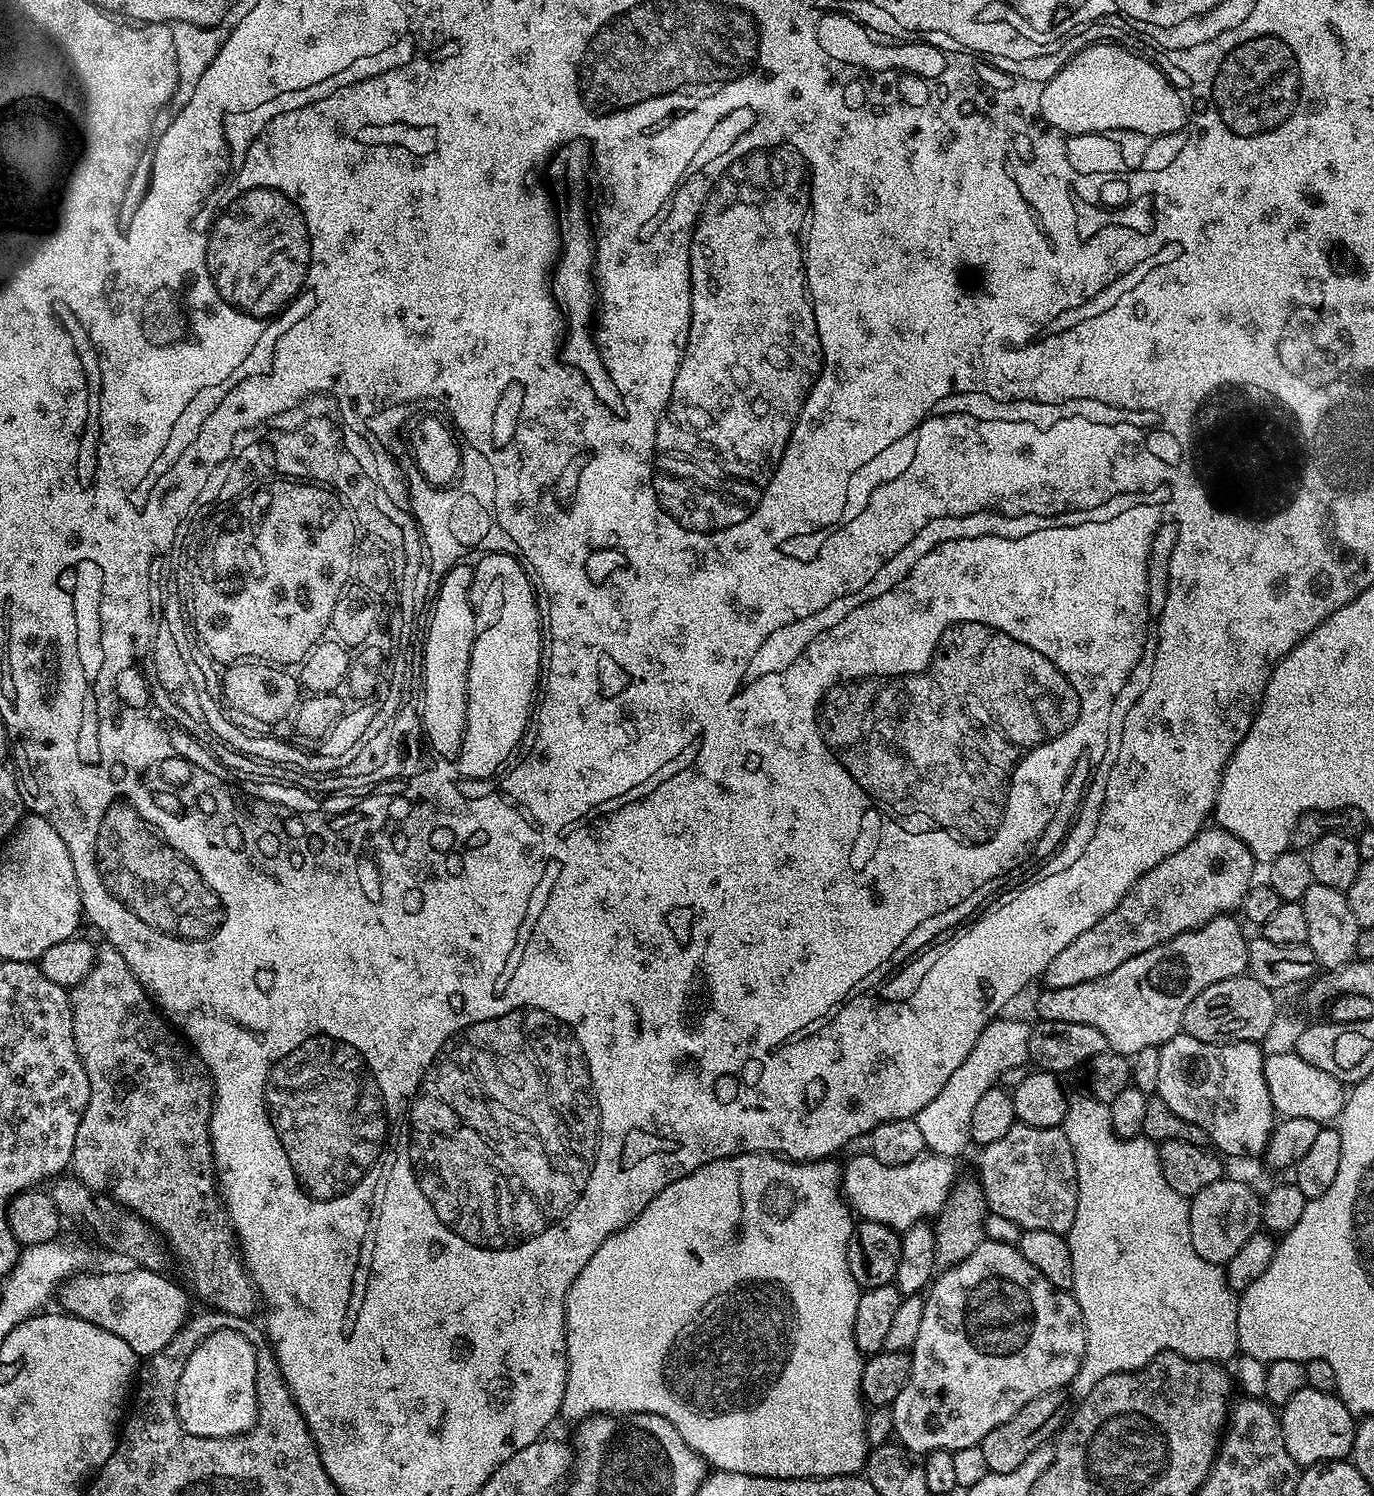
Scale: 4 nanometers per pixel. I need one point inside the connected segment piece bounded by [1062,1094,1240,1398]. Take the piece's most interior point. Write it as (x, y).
(1142, 1288)

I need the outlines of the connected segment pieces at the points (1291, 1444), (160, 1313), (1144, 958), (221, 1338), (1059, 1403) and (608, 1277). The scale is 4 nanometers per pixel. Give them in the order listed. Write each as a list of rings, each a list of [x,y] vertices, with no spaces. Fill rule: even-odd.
[[[1303,1388],[1298,1390],[1298,1394],[1294,1394],[1294,1398],[1290,1398],[1290,1402],[1282,1406],[1279,1417],[1286,1450],[1298,1466],[1340,1462],[1352,1451],[1357,1421],[1350,1410],[1346,1410],[1339,1395]]]
[[[132,1266],[129,1269],[129,1272],[87,1270],[76,1273],[59,1289],[58,1301],[60,1300],[61,1304],[59,1307],[67,1315],[82,1318],[102,1330],[110,1330],[110,1334],[118,1334],[118,1338],[122,1338],[122,1342],[126,1342],[126,1346],[130,1346],[130,1350],[134,1350],[136,1357],[147,1358],[158,1354],[158,1350],[165,1348],[174,1338],[174,1334],[178,1334],[178,1330],[185,1320],[189,1319],[189,1293],[187,1291],[184,1293],[174,1281],[167,1280],[164,1272],[152,1272],[149,1268],[139,1266]]]
[[[1232,914],[1216,916],[1193,932],[1183,932],[1142,954],[1134,954],[1134,958],[1126,958],[1118,970],[1110,970],[1110,974],[1102,978],[1078,982],[1078,986],[1044,988],[1036,1000],[1037,1017],[1050,1022],[1082,1022],[1086,1026],[1094,1026],[1094,1030],[1102,1030],[1111,1051],[1121,1052],[1129,1058],[1135,1056],[1138,1050],[1146,1050],[1146,1046],[1159,1048],[1170,1038],[1181,1035],[1186,1006],[1190,1006],[1190,1002],[1194,1002],[1206,986],[1214,986],[1214,982],[1248,972],[1249,937],[1244,936],[1240,929],[1241,921],[1236,921],[1236,918]]]
[[[222,1328],[190,1354],[176,1387],[176,1413],[188,1433],[198,1437],[230,1437],[248,1432],[256,1422],[257,1349],[242,1334]]]
[[[1063,1391],[1042,1394],[1034,1398],[1034,1402],[1026,1402],[1026,1406],[1022,1406],[1022,1410],[1018,1410],[1010,1422],[1002,1422],[1002,1426],[994,1426],[994,1430],[986,1434],[978,1446],[986,1458],[989,1473],[1001,1476],[1010,1474],[1010,1470],[1018,1470],[1029,1454],[1034,1454],[1038,1446],[1049,1443],[1059,1433],[1070,1415],[1070,1404],[1068,1408],[1068,1400],[1064,1395]]]
[[[743,1152],[740,1156],[727,1156],[721,1160],[712,1160],[706,1166],[686,1174],[686,1178],[678,1178],[678,1182],[670,1182],[666,1190],[657,1194],[649,1204],[620,1232],[610,1234],[598,1250],[594,1250],[594,1258],[582,1266],[578,1278],[568,1291],[568,1300],[564,1304],[564,1333],[566,1334],[566,1350],[568,1351],[568,1373],[566,1374],[566,1394],[562,1398],[560,1416],[563,1419],[579,1422],[597,1414],[610,1416],[625,1416],[641,1412],[642,1414],[658,1414],[666,1418],[682,1434],[686,1446],[690,1446],[704,1460],[705,1465],[721,1472],[737,1472],[751,1476],[765,1476],[766,1478],[782,1478],[783,1480],[818,1480],[825,1476],[855,1476],[863,1473],[864,1462],[868,1458],[870,1443],[868,1444],[868,1420],[864,1417],[866,1401],[861,1395],[860,1379],[865,1361],[854,1342],[854,1314],[858,1314],[858,1298],[861,1289],[854,1282],[854,1274],[850,1274],[848,1261],[848,1243],[854,1231],[854,1213],[842,1195],[842,1168],[835,1159],[810,1160],[797,1162],[786,1160],[779,1154],[770,1152]]]

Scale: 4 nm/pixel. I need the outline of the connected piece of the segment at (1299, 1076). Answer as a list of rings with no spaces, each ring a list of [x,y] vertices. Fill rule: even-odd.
[[[1295,1051],[1265,1055],[1264,1077],[1266,1090],[1270,1090],[1272,1107],[1281,1117],[1310,1118],[1324,1126],[1335,1121],[1344,1109],[1345,1085],[1338,1078],[1334,1078],[1334,1074],[1326,1074],[1326,1070],[1318,1070],[1318,1066],[1310,1066],[1310,1062],[1297,1056]]]

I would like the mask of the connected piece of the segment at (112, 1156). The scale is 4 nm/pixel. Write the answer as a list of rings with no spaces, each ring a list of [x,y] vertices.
[[[104,942],[104,943],[101,943],[101,944],[100,944],[100,945],[99,945],[99,947],[97,947],[97,950],[96,950],[96,964],[95,964],[95,965],[94,965],[94,966],[93,966],[93,968],[92,968],[92,969],[91,969],[91,970],[90,970],[90,974],[86,974],[86,978],[82,978],[82,982],[81,982],[81,983],[80,983],[80,984],[77,984],[77,985],[76,985],[76,987],[75,987],[75,988],[73,988],[73,989],[71,989],[71,992],[70,992],[70,999],[71,999],[71,1002],[72,1002],[72,1025],[73,1025],[73,1026],[74,1026],[74,1042],[75,1042],[75,1043],[76,1043],[76,1049],[77,1049],[77,1050],[78,1050],[78,1054],[79,1054],[79,1055],[80,1055],[80,1057],[81,1057],[81,1058],[82,1058],[82,1066],[83,1066],[83,1067],[84,1067],[84,1069],[85,1069],[85,1070],[86,1070],[86,1078],[87,1078],[87,1079],[88,1079],[88,1081],[89,1081],[89,1082],[90,1082],[90,1102],[89,1102],[89,1103],[88,1103],[88,1105],[87,1105],[87,1106],[86,1106],[86,1110],[85,1110],[85,1111],[84,1111],[84,1113],[83,1113],[83,1114],[82,1114],[82,1122],[78,1122],[78,1138],[74,1138],[74,1154],[73,1154],[73,1155],[72,1155],[72,1162],[71,1162],[71,1165],[70,1165],[70,1172],[71,1172],[71,1175],[72,1175],[72,1176],[73,1176],[73,1177],[75,1177],[75,1179],[78,1179],[78,1180],[80,1180],[80,1181],[81,1181],[81,1182],[82,1182],[82,1183],[84,1183],[84,1185],[85,1185],[85,1186],[87,1186],[87,1188],[93,1188],[93,1190],[94,1190],[94,1191],[96,1191],[96,1192],[99,1192],[99,1193],[100,1193],[100,1195],[102,1195],[102,1196],[109,1196],[109,1197],[110,1197],[110,1199],[112,1199],[112,1200],[116,1200],[116,1201],[117,1201],[117,1202],[118,1202],[118,1203],[119,1203],[119,1204],[120,1204],[120,1205],[122,1205],[122,1206],[123,1206],[123,1207],[124,1207],[124,1208],[128,1208],[128,1209],[130,1209],[130,1211],[132,1211],[132,1212],[133,1212],[133,1214],[135,1214],[135,1215],[138,1215],[138,1216],[141,1216],[141,1218],[143,1218],[143,1219],[144,1219],[144,1220],[145,1220],[145,1222],[146,1222],[146,1223],[148,1223],[148,1224],[151,1224],[151,1225],[152,1225],[152,1227],[153,1227],[153,1228],[155,1228],[155,1229],[156,1229],[156,1231],[157,1231],[157,1232],[159,1232],[159,1233],[160,1233],[160,1235],[161,1235],[161,1237],[163,1237],[163,1239],[164,1239],[164,1240],[165,1240],[165,1241],[166,1241],[166,1244],[167,1244],[167,1247],[168,1247],[168,1248],[169,1248],[169,1249],[171,1249],[171,1251],[172,1251],[172,1248],[173,1248],[173,1250],[174,1250],[174,1251],[176,1251],[176,1256],[177,1256],[177,1258],[178,1258],[178,1259],[180,1259],[180,1260],[184,1260],[184,1272],[185,1272],[185,1274],[186,1274],[186,1275],[188,1275],[188,1280],[189,1280],[189,1282],[190,1282],[190,1283],[192,1283],[192,1288],[193,1288],[193,1289],[192,1289],[192,1288],[191,1288],[191,1291],[192,1291],[192,1292],[193,1292],[193,1293],[194,1293],[194,1296],[195,1296],[195,1292],[194,1292],[194,1291],[196,1291],[196,1296],[197,1296],[197,1298],[198,1298],[198,1299],[200,1299],[200,1300],[205,1300],[205,1302],[206,1302],[206,1303],[208,1303],[208,1304],[205,1304],[205,1305],[207,1305],[207,1307],[208,1307],[208,1308],[209,1308],[209,1309],[212,1309],[212,1310],[215,1310],[215,1311],[217,1311],[217,1312],[222,1312],[222,1313],[224,1313],[224,1315],[225,1315],[225,1316],[246,1316],[246,1317],[249,1317],[249,1318],[252,1318],[252,1317],[255,1317],[255,1315],[254,1315],[254,1314],[255,1314],[255,1312],[256,1312],[256,1304],[257,1304],[257,1308],[258,1308],[258,1293],[257,1293],[257,1291],[256,1291],[256,1283],[254,1283],[254,1282],[253,1282],[253,1280],[252,1280],[252,1278],[251,1278],[251,1276],[249,1276],[249,1274],[248,1274],[248,1270],[247,1270],[247,1268],[245,1268],[245,1266],[244,1266],[244,1262],[243,1262],[243,1259],[242,1259],[242,1257],[241,1257],[241,1255],[240,1255],[240,1253],[239,1253],[239,1251],[238,1251],[238,1245],[237,1245],[237,1243],[236,1243],[236,1238],[235,1238],[235,1235],[234,1235],[234,1233],[233,1233],[233,1230],[232,1230],[232,1222],[231,1222],[231,1220],[229,1220],[229,1218],[228,1218],[228,1209],[227,1209],[227,1208],[225,1208],[225,1207],[224,1207],[224,1201],[223,1201],[223,1199],[222,1199],[222,1197],[221,1197],[221,1194],[220,1194],[220,1190],[219,1190],[219,1187],[218,1187],[218,1181],[217,1181],[217,1178],[216,1178],[216,1163],[214,1163],[214,1161],[213,1161],[213,1160],[212,1160],[212,1135],[210,1135],[210,1133],[209,1133],[209,1132],[208,1132],[208,1127],[209,1127],[209,1126],[210,1126],[210,1118],[211,1118],[211,1117],[212,1117],[212,1101],[213,1101],[213,1099],[214,1099],[214,1089],[213,1089],[213,1087],[212,1087],[212,1074],[211,1074],[211,1072],[209,1072],[209,1070],[208,1070],[208,1068],[207,1068],[207,1067],[206,1067],[206,1066],[205,1066],[205,1064],[204,1064],[204,1063],[202,1063],[202,1061],[201,1061],[201,1060],[200,1060],[200,1058],[199,1058],[199,1056],[197,1056],[197,1055],[196,1055],[196,1053],[195,1053],[195,1051],[193,1051],[193,1049],[192,1049],[192,1048],[191,1048],[191,1047],[189,1047],[189,1045],[188,1045],[188,1044],[187,1044],[187,1043],[185,1043],[185,1041],[184,1041],[184,1040],[183,1040],[183,1039],[181,1039],[181,1037],[180,1037],[180,1036],[179,1036],[179,1035],[177,1035],[177,1033],[176,1033],[176,1032],[175,1032],[175,1031],[174,1031],[174,1028],[173,1028],[173,1025],[172,1025],[172,1024],[171,1024],[171,1023],[169,1023],[169,1021],[168,1021],[168,1020],[167,1020],[167,1019],[165,1019],[165,1017],[164,1017],[164,1016],[163,1016],[163,1015],[161,1015],[161,1013],[160,1013],[160,1012],[159,1012],[159,1011],[158,1011],[158,1009],[157,1009],[157,1007],[156,1007],[156,1005],[155,1005],[155,1003],[153,1003],[153,1001],[152,1001],[152,1000],[151,1000],[151,999],[150,999],[150,997],[149,997],[149,995],[148,995],[148,993],[147,993],[147,992],[145,992],[145,990],[144,990],[144,987],[143,987],[143,986],[141,986],[141,984],[140,984],[140,983],[139,983],[139,982],[138,982],[138,978],[137,978],[137,977],[136,977],[136,976],[135,976],[135,974],[133,974],[133,973],[132,973],[132,971],[131,971],[131,970],[130,970],[130,966],[126,966],[126,958],[122,958],[122,954],[118,954],[118,950],[114,950],[114,946],[113,946],[113,945],[112,945],[112,944],[110,944],[110,943],[107,943],[107,942]]]

